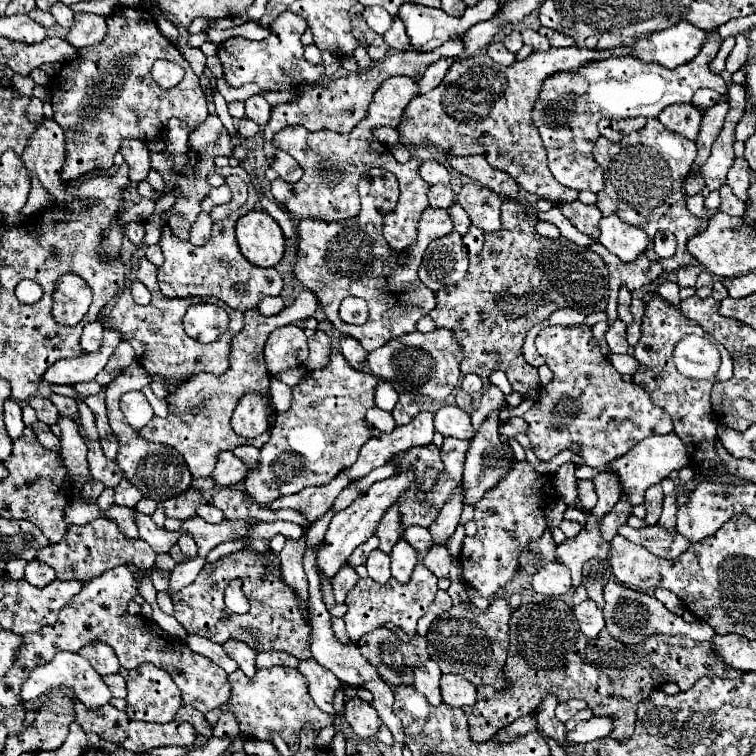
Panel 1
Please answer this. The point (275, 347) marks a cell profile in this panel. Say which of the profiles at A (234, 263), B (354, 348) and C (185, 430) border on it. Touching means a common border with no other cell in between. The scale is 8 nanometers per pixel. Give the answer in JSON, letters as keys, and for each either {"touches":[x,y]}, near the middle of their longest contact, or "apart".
{"A":"apart","B":"apart","C":{"touches":[265,344]}}

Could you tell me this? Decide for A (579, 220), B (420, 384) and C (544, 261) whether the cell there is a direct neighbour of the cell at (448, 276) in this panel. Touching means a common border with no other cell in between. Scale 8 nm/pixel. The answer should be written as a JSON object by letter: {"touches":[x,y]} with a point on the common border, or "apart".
{"A":"apart","B":"apart","C":{"touches":[458,281]}}

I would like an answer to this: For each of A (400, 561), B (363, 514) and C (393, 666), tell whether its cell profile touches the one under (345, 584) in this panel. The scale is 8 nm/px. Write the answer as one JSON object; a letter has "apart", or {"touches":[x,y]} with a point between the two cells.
{"A":"apart","B":{"touches":[337,572]},"C":"apart"}

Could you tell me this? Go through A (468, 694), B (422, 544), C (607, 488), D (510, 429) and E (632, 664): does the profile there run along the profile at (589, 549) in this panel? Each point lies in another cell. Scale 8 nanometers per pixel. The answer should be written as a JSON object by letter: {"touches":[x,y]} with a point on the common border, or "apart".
{"A":"apart","B":"apart","C":{"touches":[593,515]},"D":"apart","E":"apart"}

